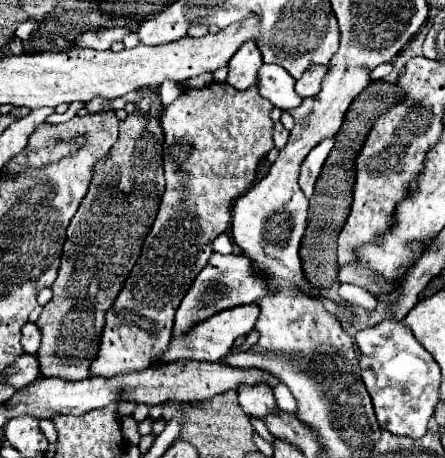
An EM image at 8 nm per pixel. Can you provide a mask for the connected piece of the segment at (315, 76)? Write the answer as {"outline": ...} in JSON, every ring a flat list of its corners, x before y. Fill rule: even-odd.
{"outline":[[311,65,301,79,297,79,297,85,295,85,295,91,301,95,301,97,313,97,321,91,321,79,325,75,325,65]]}

